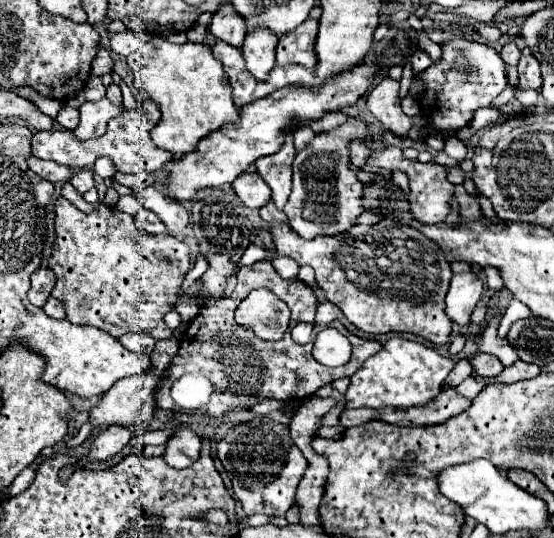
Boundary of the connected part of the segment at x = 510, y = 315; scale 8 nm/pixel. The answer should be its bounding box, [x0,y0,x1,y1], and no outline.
[498,299,533,338]

